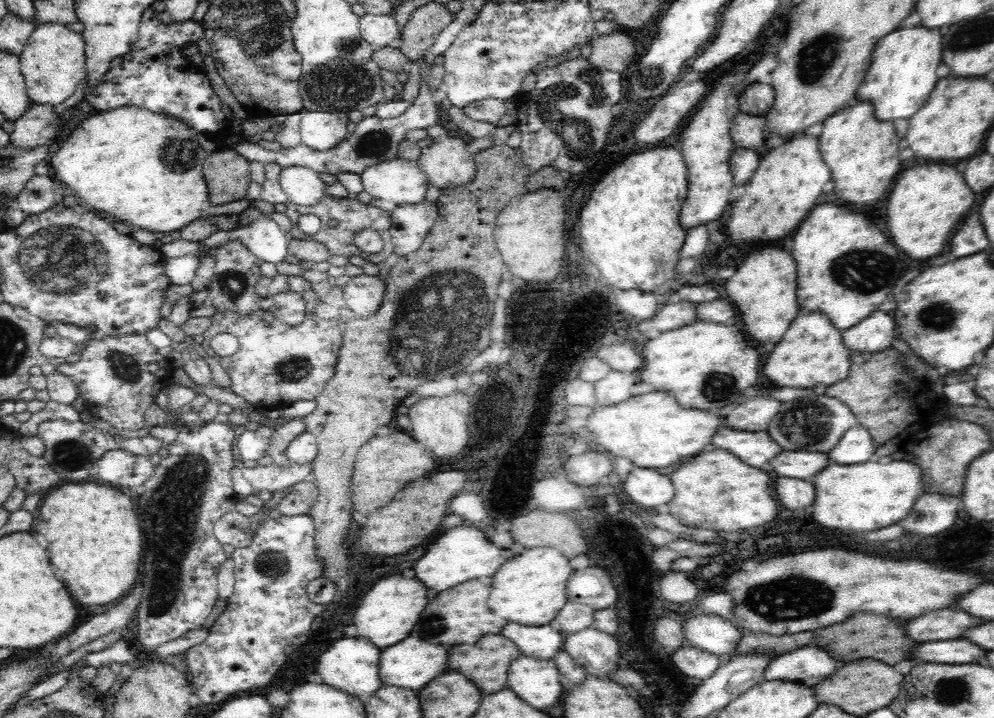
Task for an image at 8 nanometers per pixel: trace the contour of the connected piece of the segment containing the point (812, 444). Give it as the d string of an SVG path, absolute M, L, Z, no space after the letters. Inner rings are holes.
M824 393L800 396L794 398L792 402L788 401L781 403L780 412L772 418L767 430L772 434L772 438L784 448L784 451L820 451L828 453L840 438L844 436L844 433L856 425L858 425L858 421L856 420L856 415L850 411L850 406L838 400L838 398L834 398Z

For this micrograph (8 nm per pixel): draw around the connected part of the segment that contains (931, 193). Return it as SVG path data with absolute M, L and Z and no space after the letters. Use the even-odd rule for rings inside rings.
M918 164L904 170L892 188L888 202L888 230L892 242L908 256L924 260L942 252L954 228L962 224L970 208L976 204L976 194L964 182L962 172L954 166Z

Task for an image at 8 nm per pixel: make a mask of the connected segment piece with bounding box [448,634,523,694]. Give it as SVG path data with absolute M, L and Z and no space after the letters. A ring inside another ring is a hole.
M488 634L472 646L452 646L448 666L452 670L458 670L458 672L466 674L484 694L494 694L496 690L506 688L508 666L510 666L510 662L514 662L516 658L520 658L522 655L520 649L516 648L516 644L512 640L504 638L500 634Z

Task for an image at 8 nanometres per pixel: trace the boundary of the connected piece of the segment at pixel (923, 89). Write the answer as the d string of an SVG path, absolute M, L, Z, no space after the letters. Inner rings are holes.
M924 26L900 28L884 36L872 54L872 65L858 87L854 102L870 101L876 106L874 113L880 121L910 118L916 110L920 110L920 106L924 106L928 94L938 82L936 70L943 62L942 44L940 30L930 30Z

